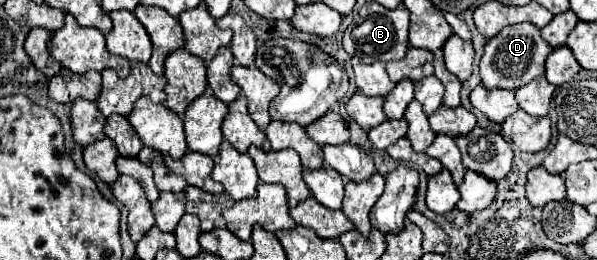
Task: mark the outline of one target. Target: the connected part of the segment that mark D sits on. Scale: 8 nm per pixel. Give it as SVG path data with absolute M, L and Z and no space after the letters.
M521 22L515 26L503 28L495 38L491 38L485 44L485 52L479 62L483 86L517 90L519 86L531 82L533 78L537 78L545 72L545 58L551 54L551 50L553 48L541 38L541 32L529 22Z

